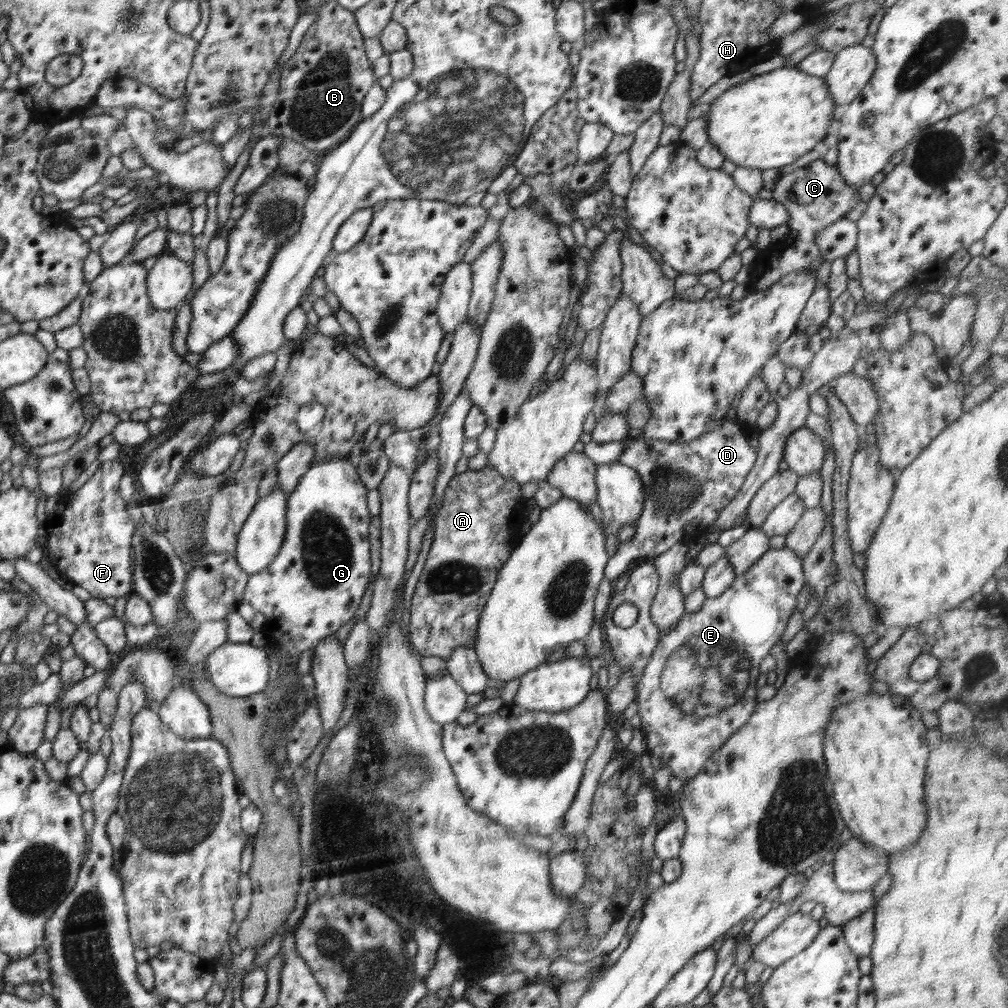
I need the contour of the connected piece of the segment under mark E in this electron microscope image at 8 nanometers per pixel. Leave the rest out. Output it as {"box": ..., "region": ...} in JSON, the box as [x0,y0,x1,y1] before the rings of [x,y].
{"box":[636,546,806,781],"region":[[[786,546],[780,549],[768,549],[768,552],[765,552],[744,574],[737,576],[730,588],[726,589],[722,595],[712,599],[706,598],[700,611],[696,613],[689,614],[686,611],[670,632],[661,635],[655,651],[643,670],[642,678],[638,682],[636,701],[638,701],[638,714],[641,718],[640,729],[644,731],[647,739],[647,753],[658,756],[662,765],[668,765],[671,768],[673,776],[677,776],[682,781],[694,778],[702,770],[710,756],[714,755],[718,748],[730,736],[736,734],[750,718],[750,713],[754,710],[754,705],[757,703],[756,690],[762,683],[758,670],[759,664],[769,654],[772,646],[781,640],[789,618],[795,611],[797,596],[806,583],[802,563],[803,558]]]}

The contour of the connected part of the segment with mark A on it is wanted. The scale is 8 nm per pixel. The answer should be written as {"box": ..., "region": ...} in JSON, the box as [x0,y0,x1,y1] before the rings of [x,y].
{"box":[408,467,530,660],"region":[[[487,467],[482,470],[468,469],[455,475],[444,492],[441,509],[434,518],[433,542],[412,596],[408,637],[413,650],[417,650],[421,657],[439,656],[447,660],[459,646],[474,648],[484,605],[502,565],[521,538],[522,526],[528,520],[530,510],[529,501],[522,497],[521,485]]]}

